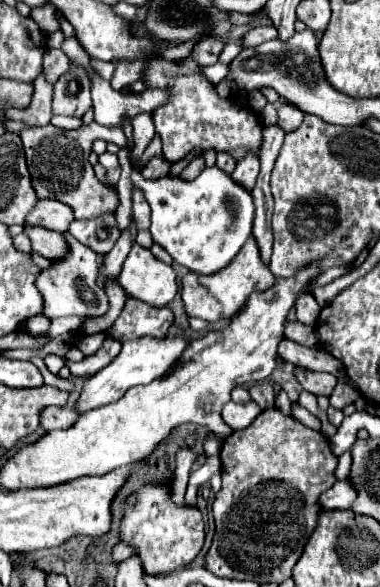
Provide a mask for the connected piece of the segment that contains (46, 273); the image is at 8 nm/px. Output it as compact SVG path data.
M66 234L70 254L60 262L52 262L48 270L42 270L36 286L42 290L44 298L44 316L58 318L58 316L80 316L80 318L98 318L108 312L108 296L102 288L96 286L96 272L98 272L98 256L90 248L76 242L70 234Z

